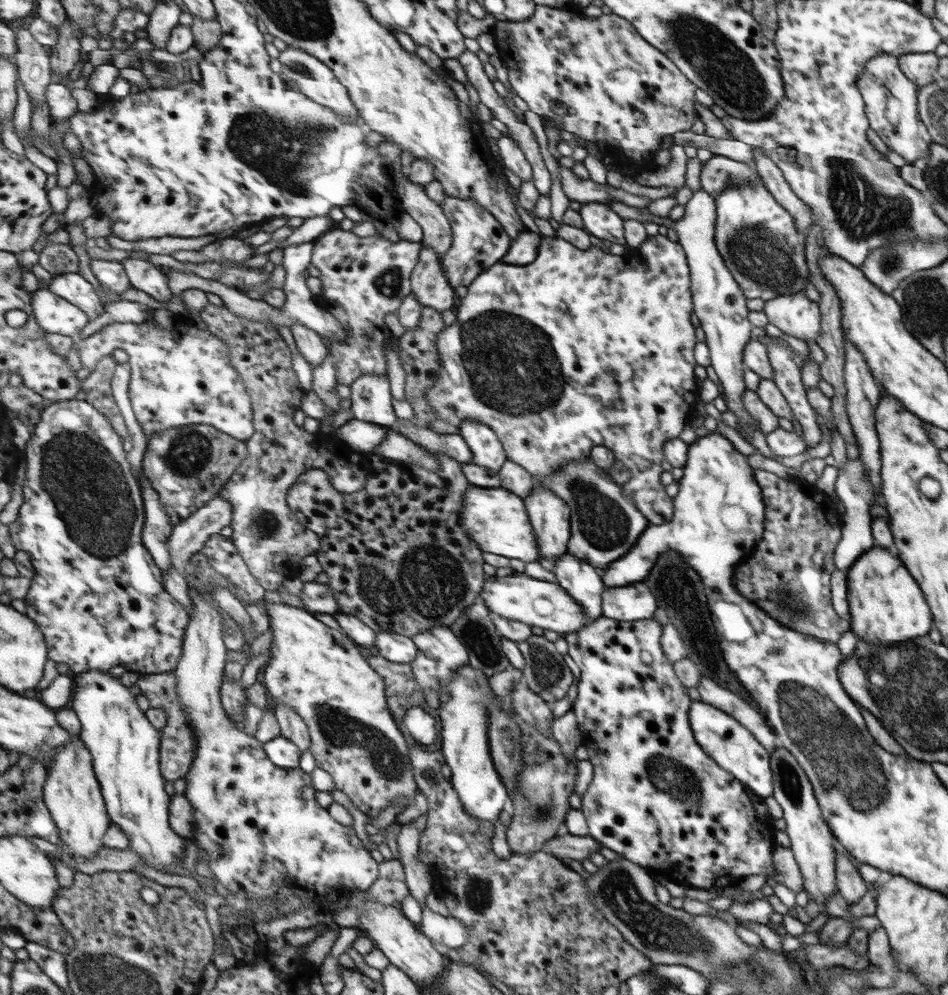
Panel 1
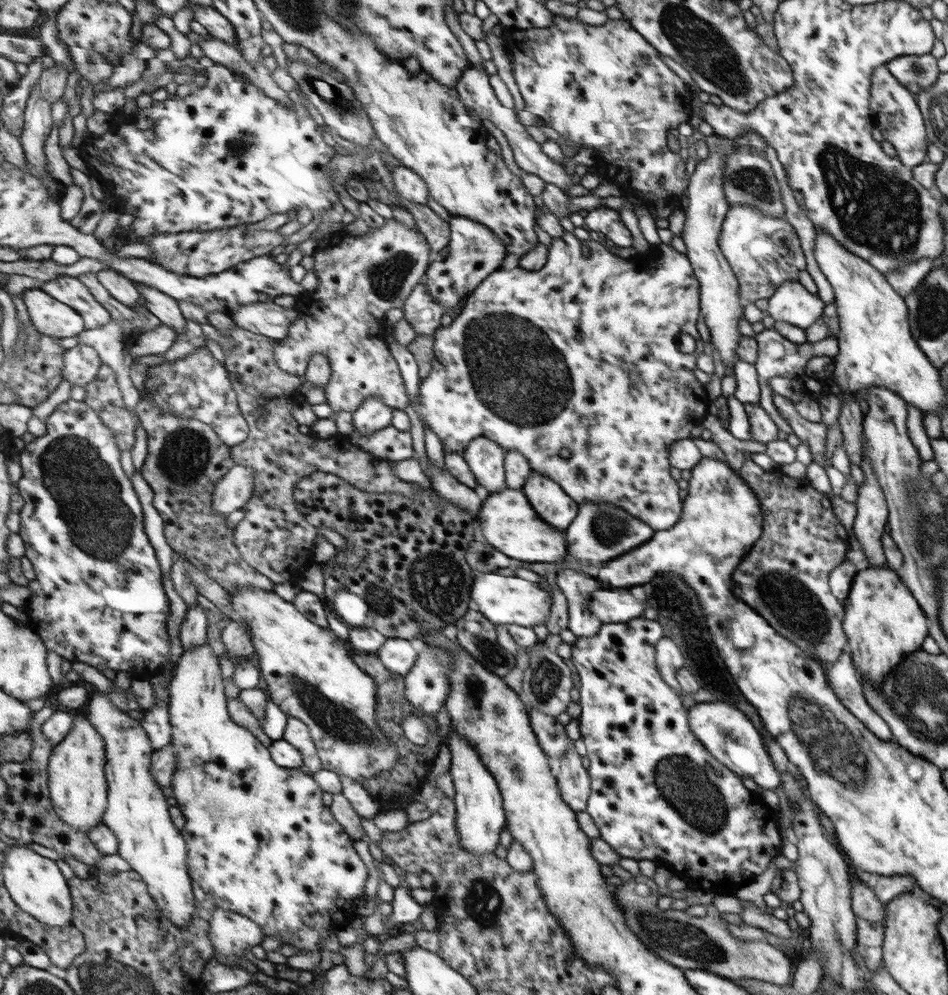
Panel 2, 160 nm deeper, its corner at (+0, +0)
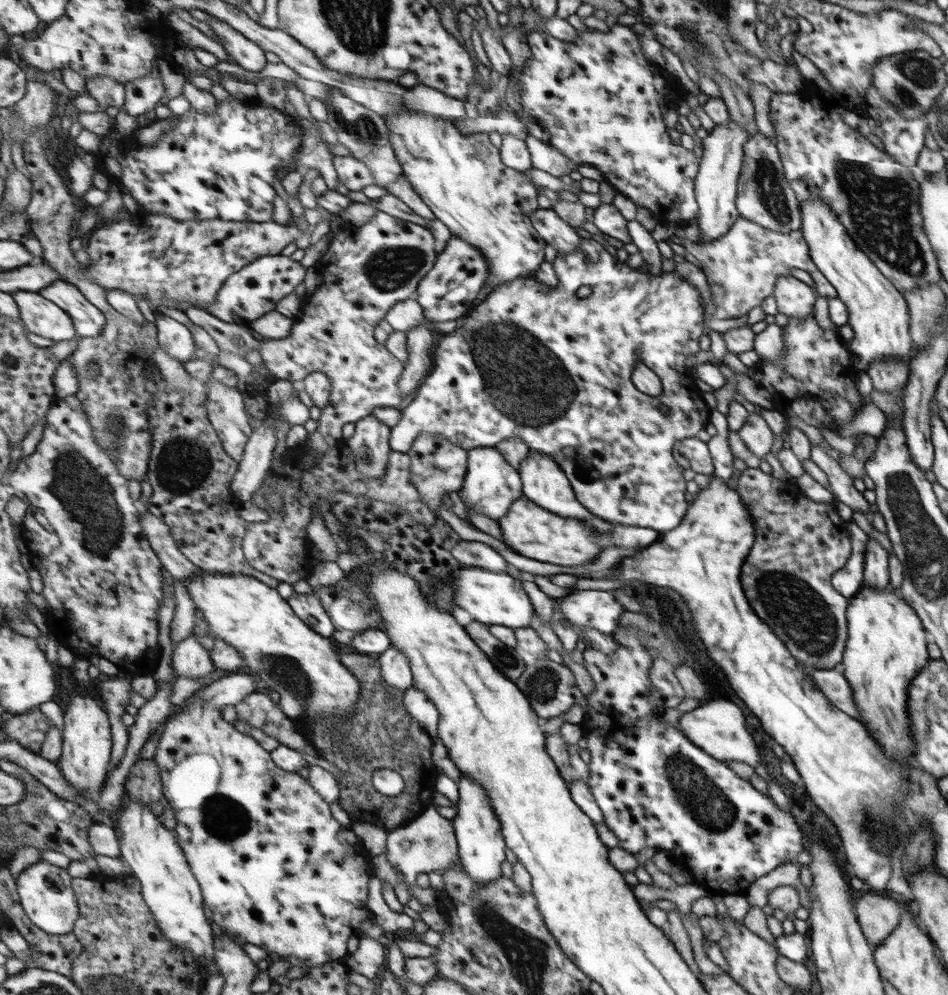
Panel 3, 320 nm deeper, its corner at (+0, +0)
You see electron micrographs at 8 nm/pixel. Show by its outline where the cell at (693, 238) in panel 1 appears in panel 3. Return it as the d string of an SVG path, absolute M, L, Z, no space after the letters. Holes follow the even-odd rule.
M731 120L711 128L702 139L702 157L694 179L694 192L698 203L697 234L701 234L697 243L711 242L723 236L740 216L735 206L736 184L743 162L742 146L747 140L746 128Z

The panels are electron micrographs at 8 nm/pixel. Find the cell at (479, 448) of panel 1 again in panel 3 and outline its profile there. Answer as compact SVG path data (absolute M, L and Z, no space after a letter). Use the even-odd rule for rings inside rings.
M480 447L469 452L469 468L462 488L469 509L491 516L498 522L512 510L513 503L523 497L521 473L507 462L496 447Z

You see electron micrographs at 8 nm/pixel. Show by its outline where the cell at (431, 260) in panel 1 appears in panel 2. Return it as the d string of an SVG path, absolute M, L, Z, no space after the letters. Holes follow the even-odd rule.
M426 276L406 300L404 308L406 309L406 321L410 322L417 334L433 336L435 330L442 326L442 318L448 313L448 309L426 289L425 281Z

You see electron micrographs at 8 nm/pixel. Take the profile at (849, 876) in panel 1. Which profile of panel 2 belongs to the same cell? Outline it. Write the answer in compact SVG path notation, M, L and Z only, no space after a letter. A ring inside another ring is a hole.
M856 879L852 882L852 892L850 907L859 918L871 923L881 923L883 925L883 906L879 902L878 896L865 883Z

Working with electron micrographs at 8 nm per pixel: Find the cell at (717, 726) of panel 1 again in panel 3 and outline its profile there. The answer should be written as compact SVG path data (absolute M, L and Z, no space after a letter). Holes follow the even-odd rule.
M711 700L707 704L701 704L698 708L681 714L676 727L681 729L683 736L686 736L687 740L691 741L691 744L694 744L709 756L715 757L715 760L744 762L753 768L757 764L761 764L757 745L755 745L753 737L745 729L743 714L731 702Z

